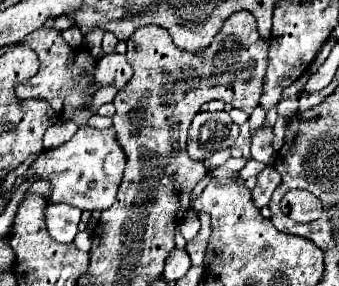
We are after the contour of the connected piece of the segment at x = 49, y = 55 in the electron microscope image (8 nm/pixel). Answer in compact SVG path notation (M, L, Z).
M46 25L36 29L36 33L30 33L24 39L24 45L36 51L40 59L40 71L34 79L16 89L16 97L48 101L62 119L70 119L76 125L86 125L88 119L94 115L94 111L86 105L86 101L94 93L86 91L92 87L92 73L96 71L98 59L88 49L72 49L56 29L48 29Z

